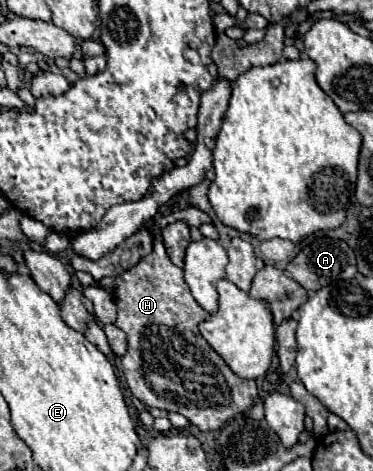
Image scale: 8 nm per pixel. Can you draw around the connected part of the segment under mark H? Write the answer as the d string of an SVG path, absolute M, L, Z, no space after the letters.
M156 242L154 252L136 266L136 270L128 270L120 280L114 282L112 288L114 302L118 306L116 326L126 332L128 350L122 356L122 370L132 394L148 408L158 408L164 412L178 412L186 416L200 430L220 430L228 420L248 410L258 396L254 380L238 378L226 362L200 338L196 326L206 318L204 308L194 300L190 288L184 280L184 270L174 266L162 246Z

